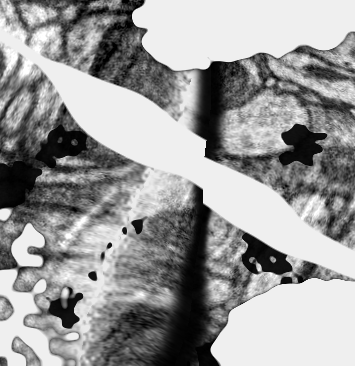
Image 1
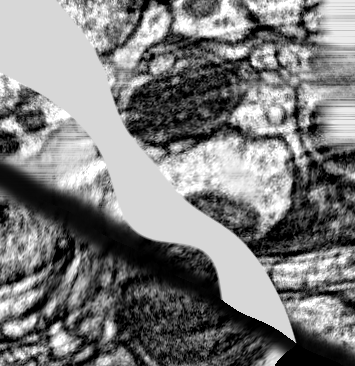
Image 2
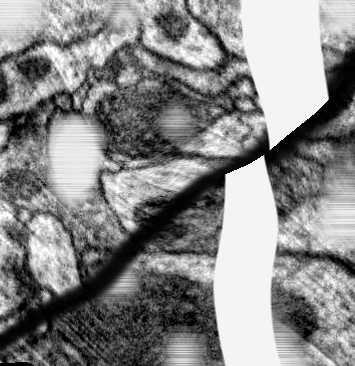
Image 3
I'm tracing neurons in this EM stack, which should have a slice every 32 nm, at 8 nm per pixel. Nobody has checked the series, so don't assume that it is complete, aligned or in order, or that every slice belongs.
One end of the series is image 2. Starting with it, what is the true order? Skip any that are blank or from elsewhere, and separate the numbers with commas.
2, 3, 1

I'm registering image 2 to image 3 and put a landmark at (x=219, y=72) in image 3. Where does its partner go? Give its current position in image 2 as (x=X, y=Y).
(x=242, y=42)

